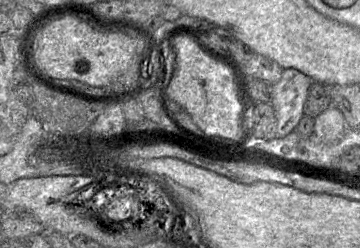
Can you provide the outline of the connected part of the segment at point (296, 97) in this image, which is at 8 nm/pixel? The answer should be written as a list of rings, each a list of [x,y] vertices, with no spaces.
[[[284,69],[280,80],[272,85],[271,106],[277,127],[276,138],[291,133],[304,115],[304,104],[312,80],[296,69]]]

